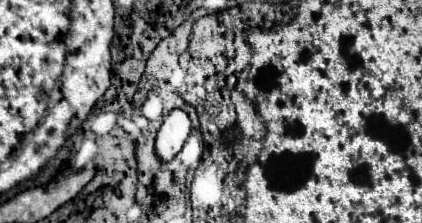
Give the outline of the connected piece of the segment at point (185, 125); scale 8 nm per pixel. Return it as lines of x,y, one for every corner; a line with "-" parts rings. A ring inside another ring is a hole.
173,109
165,117
155,139
155,157
159,159
159,163
173,161
173,157
181,151
189,131
191,131
191,121
187,113
181,109

